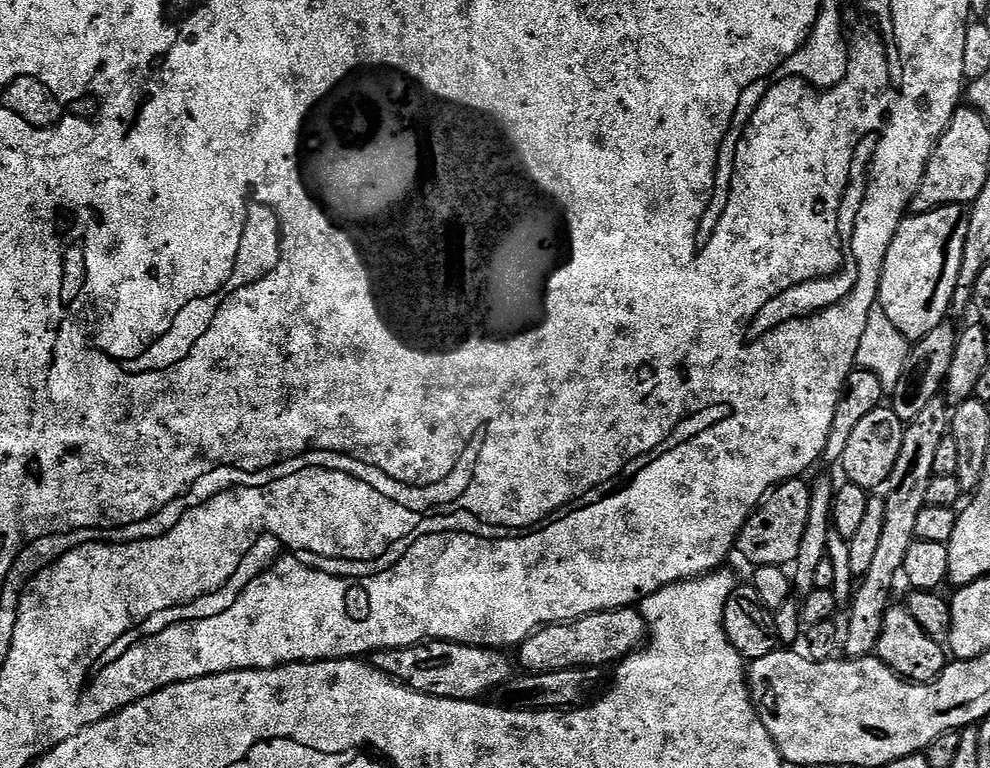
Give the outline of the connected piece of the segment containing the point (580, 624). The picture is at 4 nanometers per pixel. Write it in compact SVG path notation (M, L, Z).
M635 607L595 612L577 620L563 620L561 624L546 624L536 629L518 645L519 667L525 673L531 673L615 665L629 653L637 651L645 640L644 618Z

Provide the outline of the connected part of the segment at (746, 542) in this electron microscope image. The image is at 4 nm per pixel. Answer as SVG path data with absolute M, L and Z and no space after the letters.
M804 478L784 480L761 500L736 535L735 551L741 552L752 566L792 566L798 558L802 534L806 531L812 490Z

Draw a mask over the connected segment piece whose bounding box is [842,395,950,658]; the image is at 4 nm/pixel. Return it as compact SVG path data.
M943 395L935 396L924 407L918 418L907 421L902 438L902 450L898 454L898 462L894 462L894 470L890 474L886 491L882 499L886 506L886 518L882 522L882 539L878 551L870 565L870 570L855 585L852 599L847 605L848 629L842 632L842 652L848 658L871 656L876 651L876 643L882 634L882 622L888 612L892 596L892 587L896 584L896 576L901 575L906 560L906 550L916 539L915 524L918 514L925 508L926 486L934 474L934 457L942 438L950 432L950 404Z

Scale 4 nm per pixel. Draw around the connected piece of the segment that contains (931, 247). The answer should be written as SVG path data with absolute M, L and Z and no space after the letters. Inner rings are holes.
M947 204L932 212L905 215L898 226L890 250L886 250L878 306L908 341L921 340L949 319L969 230L970 211L963 204Z

